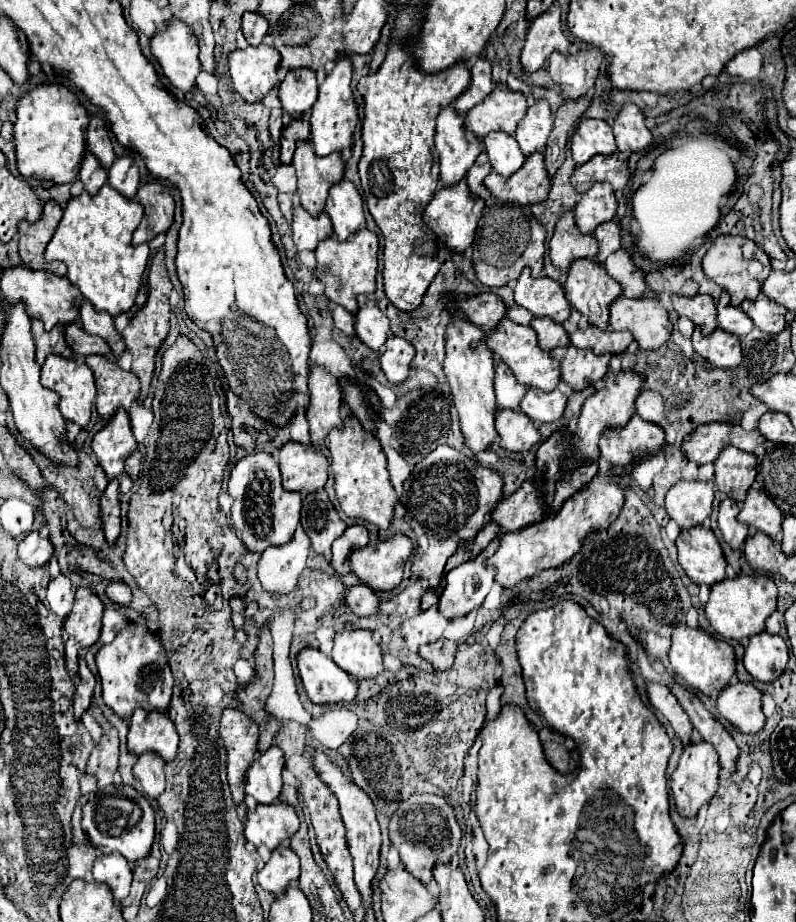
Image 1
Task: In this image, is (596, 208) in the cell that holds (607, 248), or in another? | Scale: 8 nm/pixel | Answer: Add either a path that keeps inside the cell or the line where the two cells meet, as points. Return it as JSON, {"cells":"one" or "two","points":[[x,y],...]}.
{"cells":"two","points":[[593,234],[595,232],[595,229],[600,224],[603,224],[604,222],[613,221]]}

